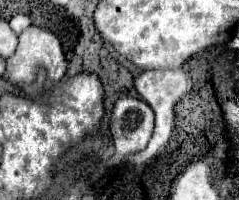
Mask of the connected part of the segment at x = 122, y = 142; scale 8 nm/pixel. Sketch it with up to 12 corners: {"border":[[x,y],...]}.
{"border":[[118,98],[110,118],[116,166],[148,146],[154,112],[144,100]]}

